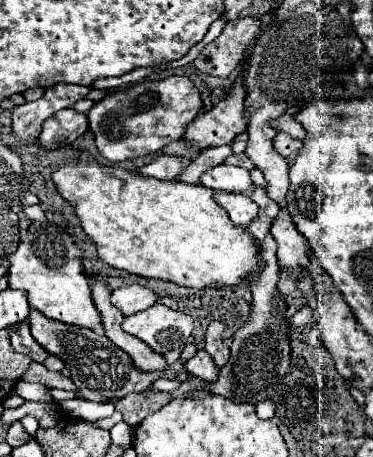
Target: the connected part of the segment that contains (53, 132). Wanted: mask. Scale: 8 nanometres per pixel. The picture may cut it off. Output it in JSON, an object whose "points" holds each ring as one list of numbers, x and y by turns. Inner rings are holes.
{"points":[[74,108,60,110,56,116,44,120,44,128,38,136,38,146,56,150,62,146,72,144,76,138,80,138,88,130,88,118]]}

